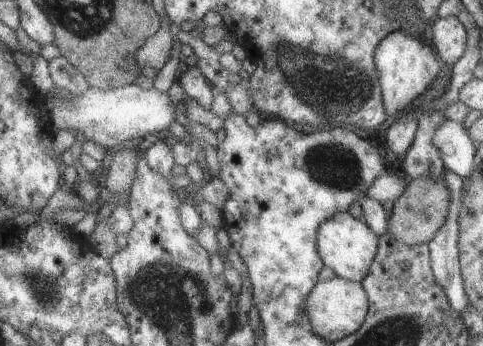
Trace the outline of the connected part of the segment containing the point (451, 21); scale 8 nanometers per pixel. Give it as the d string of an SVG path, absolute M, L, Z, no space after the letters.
M439 17L429 23L432 46L441 64L454 64L466 48L466 31L456 17Z

